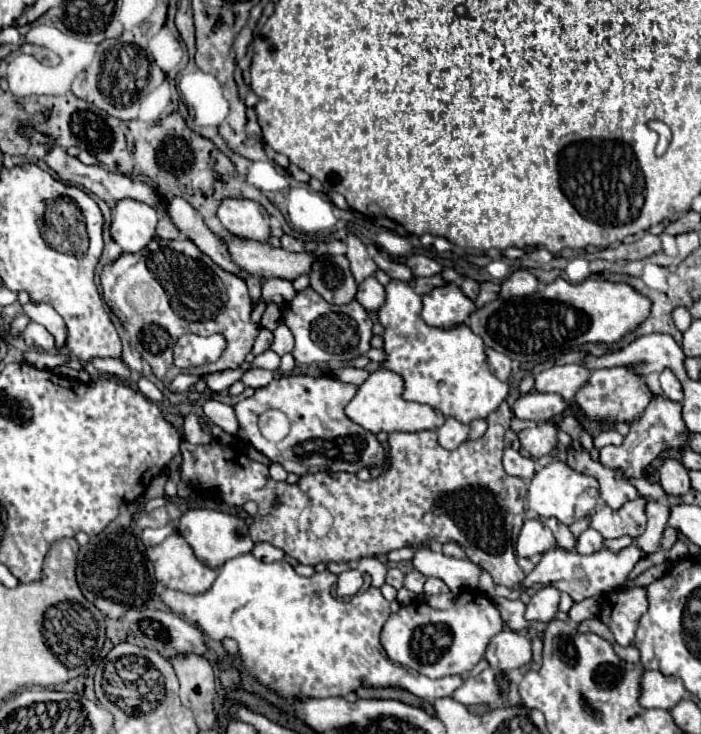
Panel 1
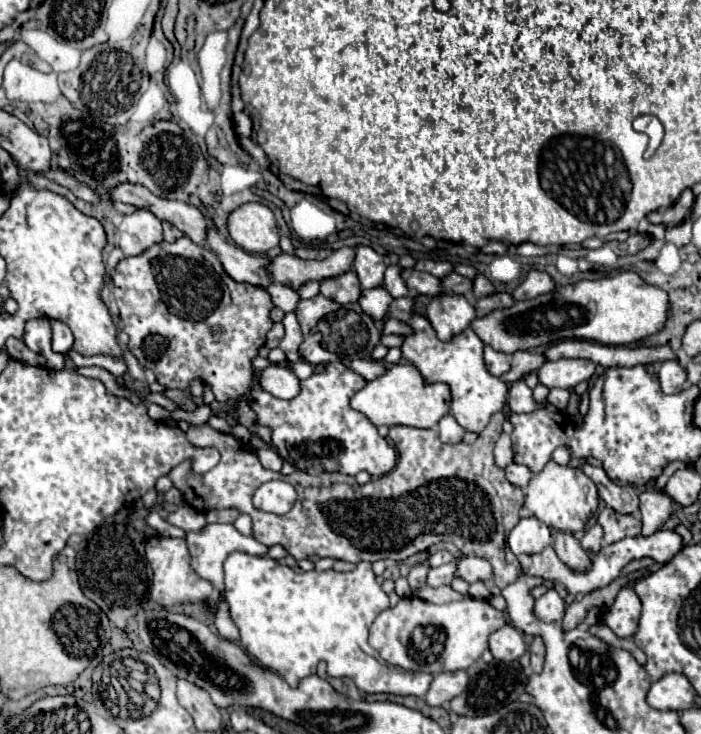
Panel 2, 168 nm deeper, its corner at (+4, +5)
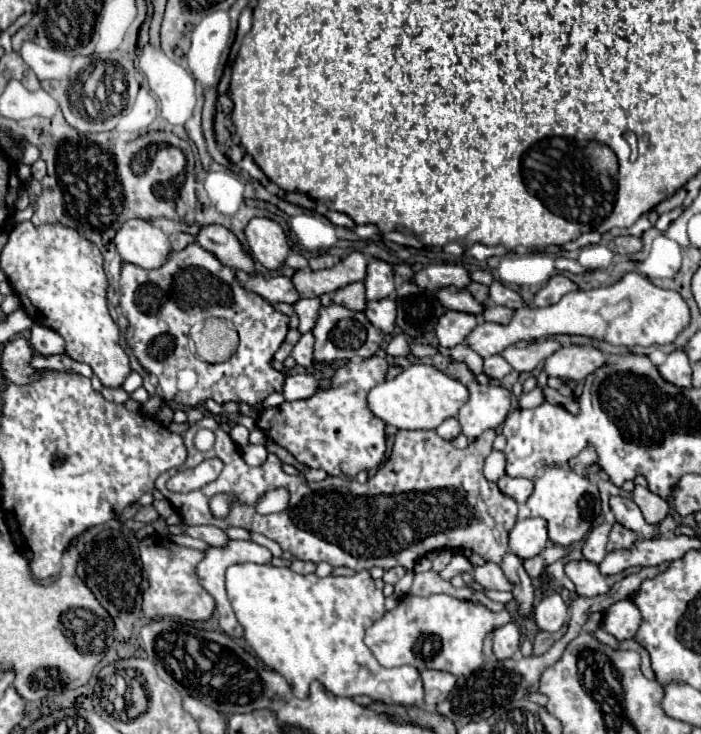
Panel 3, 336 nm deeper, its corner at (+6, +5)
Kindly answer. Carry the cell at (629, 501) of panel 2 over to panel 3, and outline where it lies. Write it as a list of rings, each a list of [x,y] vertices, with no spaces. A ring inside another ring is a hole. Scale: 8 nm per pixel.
[[[614,496],[614,498],[610,498],[610,506],[612,506],[612,512],[616,516],[616,522],[626,526],[628,530],[636,532],[640,538],[654,538],[658,534],[658,526],[648,524],[644,520],[642,512],[638,510],[638,506],[630,498]]]

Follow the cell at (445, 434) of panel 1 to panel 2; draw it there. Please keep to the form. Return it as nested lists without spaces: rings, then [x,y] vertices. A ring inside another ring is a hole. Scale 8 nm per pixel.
[[[446,414],[440,422],[438,422],[438,434],[440,434],[440,440],[444,444],[458,444],[464,436],[464,428],[456,422],[456,418],[452,414]]]

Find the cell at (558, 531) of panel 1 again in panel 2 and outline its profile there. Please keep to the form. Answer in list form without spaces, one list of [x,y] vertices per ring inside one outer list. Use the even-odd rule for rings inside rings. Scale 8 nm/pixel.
[[[556,530],[554,550],[562,562],[566,562],[572,570],[584,570],[590,564],[590,556],[586,550],[582,550],[580,542],[574,538],[572,532]]]

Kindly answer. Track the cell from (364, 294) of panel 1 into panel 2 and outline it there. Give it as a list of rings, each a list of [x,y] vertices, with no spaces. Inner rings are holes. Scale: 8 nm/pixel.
[[[376,286],[372,290],[362,290],[360,300],[358,300],[362,310],[374,320],[382,320],[386,316],[390,302],[392,302],[392,296],[382,286]]]

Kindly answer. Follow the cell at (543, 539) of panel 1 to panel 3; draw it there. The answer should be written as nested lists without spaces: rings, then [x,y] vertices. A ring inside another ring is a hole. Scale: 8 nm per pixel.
[[[544,518],[520,520],[510,530],[510,550],[522,560],[538,556],[546,548],[546,544],[548,544],[548,534]]]

